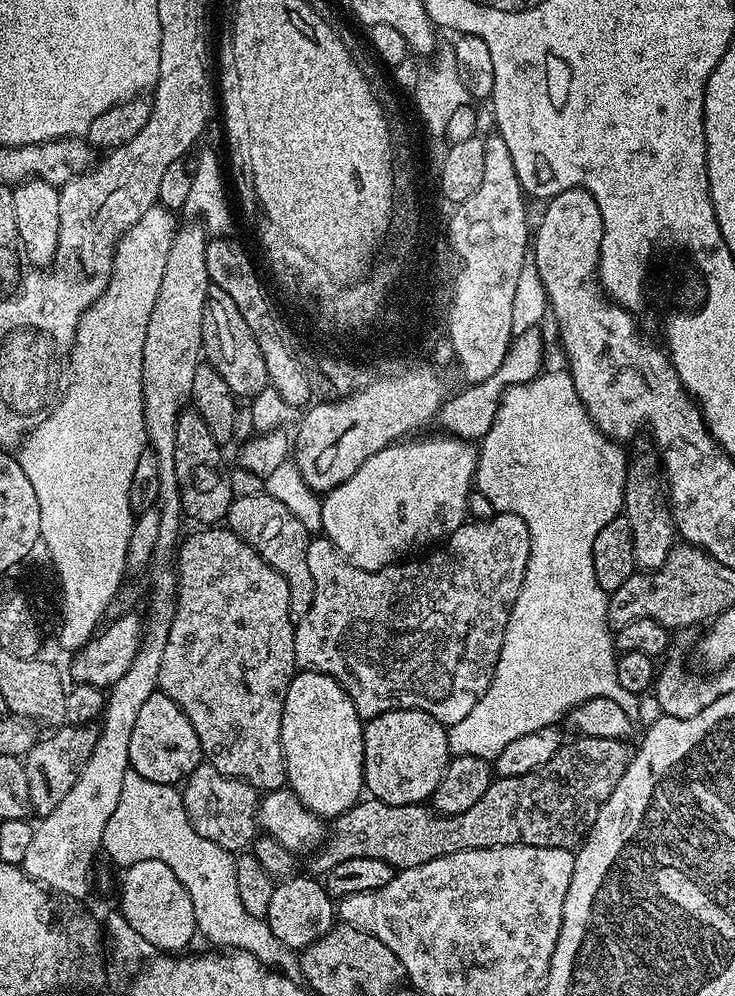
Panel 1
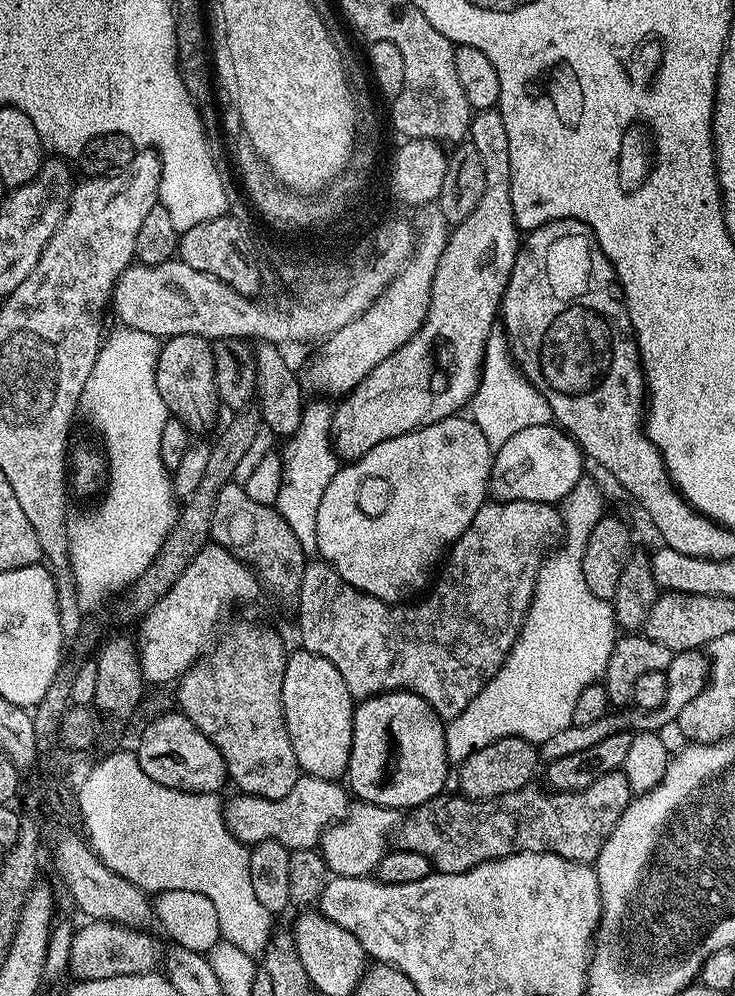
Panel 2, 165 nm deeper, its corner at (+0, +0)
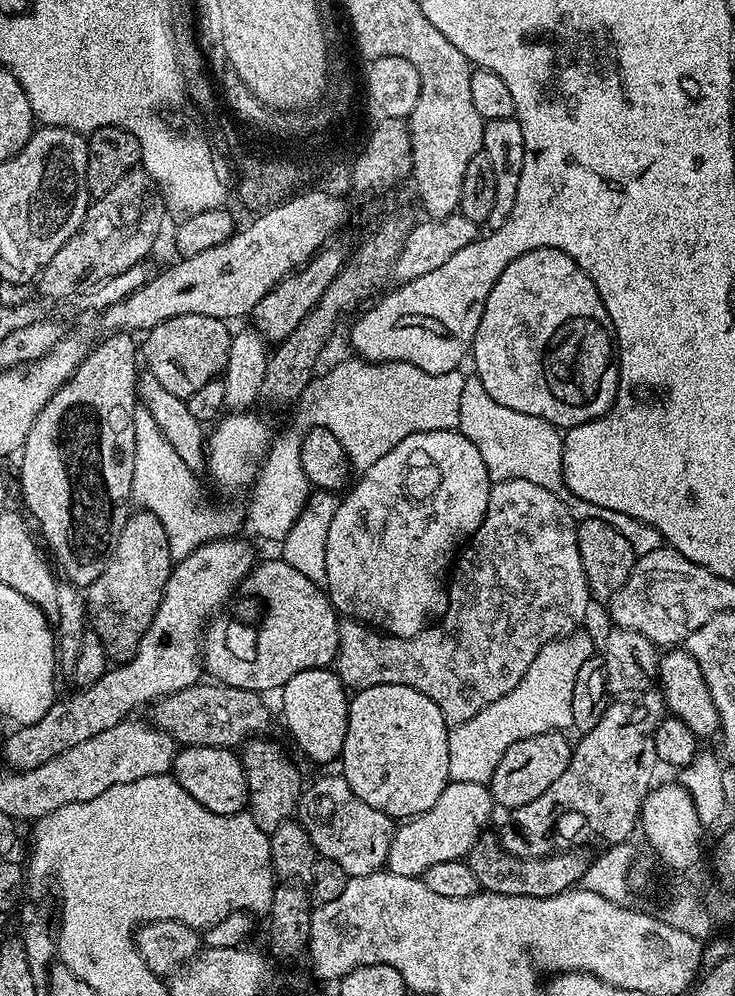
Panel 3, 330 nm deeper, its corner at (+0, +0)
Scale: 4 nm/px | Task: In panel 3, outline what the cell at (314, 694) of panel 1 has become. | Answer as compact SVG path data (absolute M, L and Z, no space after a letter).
M331 667L302 670L290 678L282 689L284 724L292 740L316 764L339 761L346 742L349 693Z

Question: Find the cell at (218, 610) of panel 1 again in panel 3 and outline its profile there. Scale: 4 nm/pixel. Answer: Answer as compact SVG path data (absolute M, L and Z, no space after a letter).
M253 738L247 741L239 753L239 758L244 763L248 787L246 811L254 818L254 822L258 822L263 832L271 834L283 820L289 819L295 813L302 783L300 784L300 772L296 769L295 762L274 741L264 739L268 738Z

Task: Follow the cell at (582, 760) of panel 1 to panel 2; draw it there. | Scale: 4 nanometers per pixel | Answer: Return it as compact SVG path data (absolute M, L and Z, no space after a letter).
M620 770L597 776L589 788L582 788L579 792L557 792L536 787L519 788L493 800L469 800L459 794L435 796L403 817L394 836L395 843L398 842L400 848L414 850L414 854L422 854L422 858L432 863L435 871L446 874L470 872L474 866L485 864L487 860L501 860L504 856L517 856L520 852L549 852L576 864L592 864L614 830L618 818L622 818L634 799L633 790Z

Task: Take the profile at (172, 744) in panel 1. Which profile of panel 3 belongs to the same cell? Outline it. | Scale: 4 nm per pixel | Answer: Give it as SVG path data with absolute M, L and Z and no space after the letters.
M197 744L181 747L176 753L176 759L172 761L171 775L176 777L182 790L186 790L190 798L194 798L214 814L233 816L235 812L245 811L248 803L248 787L244 763L233 749Z

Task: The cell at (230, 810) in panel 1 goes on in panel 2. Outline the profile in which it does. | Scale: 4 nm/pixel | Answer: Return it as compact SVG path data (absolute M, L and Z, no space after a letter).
M301 774L286 798L271 800L236 794L232 801L224 804L224 821L230 834L249 846L273 840L282 842L289 850L316 848L320 837L348 815L349 807L350 792L343 783Z

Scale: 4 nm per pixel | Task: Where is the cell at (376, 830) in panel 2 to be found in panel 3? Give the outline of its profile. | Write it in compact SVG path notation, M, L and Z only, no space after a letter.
M452 780L442 790L438 802L430 810L405 819L404 824L392 833L388 851L387 871L399 876L421 877L437 862L464 860L481 839L484 823L492 816L494 805L492 793L478 782L458 782Z

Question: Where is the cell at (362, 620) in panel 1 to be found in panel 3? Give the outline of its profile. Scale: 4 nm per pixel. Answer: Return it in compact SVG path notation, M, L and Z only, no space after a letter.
M525 480L495 481L490 490L486 514L482 518L478 530L468 537L454 561L448 581L448 609L439 620L429 624L427 628L423 628L421 632L410 638L381 634L377 629L369 628L368 625L351 618L339 621L340 637L338 638L334 671L340 677L340 681L344 683L345 689L359 690L383 684L410 686L414 690L426 694L426 698L430 698L430 702L434 702L434 706L438 706L438 710L442 710L442 718L449 726L455 726L474 718L474 714L486 710L486 706L490 706L490 702L498 702L498 698L510 694L510 690L514 690L514 686L518 686L522 674L526 674L526 670L530 670L530 662L534 662L534 658L538 658L538 650L542 650L542 646L546 646L551 640L577 631L583 625L580 623L583 622L584 615L588 612L588 604L590 605L586 574L582 570L582 558L578 554L577 521L568 512L568 504L560 499L561 497L557 493L546 490L542 486L534 486L534 482Z

